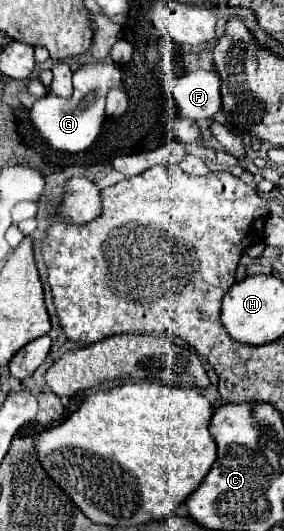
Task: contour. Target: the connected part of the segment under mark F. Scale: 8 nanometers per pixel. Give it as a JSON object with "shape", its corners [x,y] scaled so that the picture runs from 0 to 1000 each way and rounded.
{"shape":[[[683,134],[641,145],[613,145],[585,156],[599,183],[620,194],[620,209],[676,228],[754,220],[775,194],[775,149],[754,134]]]}

